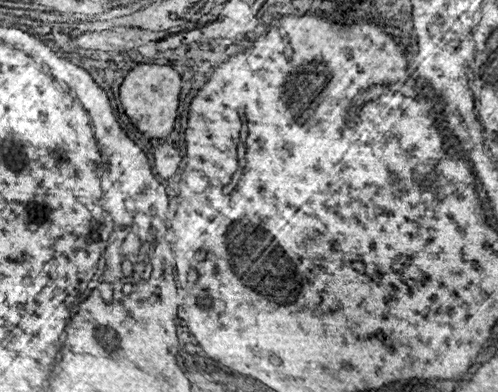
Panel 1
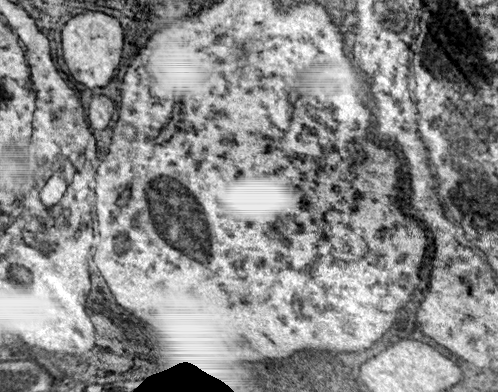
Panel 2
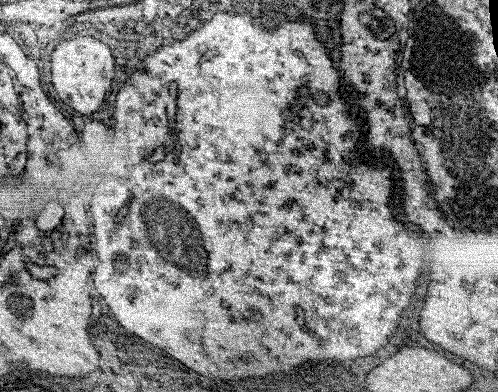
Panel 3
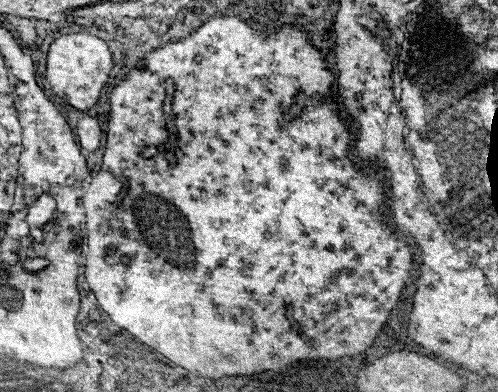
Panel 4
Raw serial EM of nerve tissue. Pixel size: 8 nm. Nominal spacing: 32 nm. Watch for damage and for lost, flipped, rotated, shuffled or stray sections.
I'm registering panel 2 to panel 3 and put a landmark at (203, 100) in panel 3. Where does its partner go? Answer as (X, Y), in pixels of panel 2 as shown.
(212, 82)

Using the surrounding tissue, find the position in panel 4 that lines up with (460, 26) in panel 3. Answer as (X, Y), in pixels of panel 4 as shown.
(457, 30)

